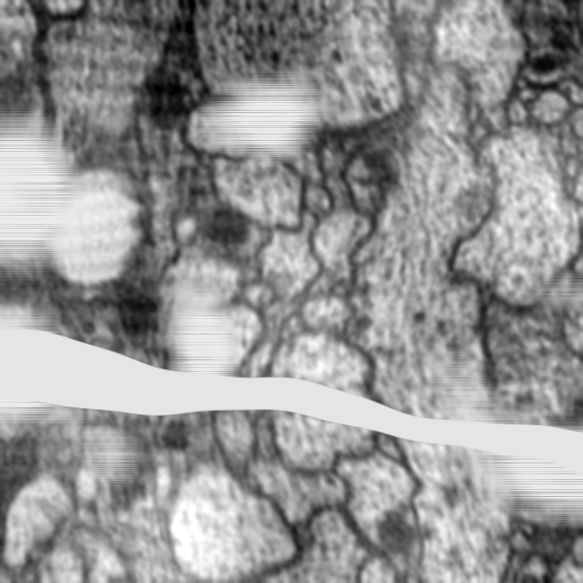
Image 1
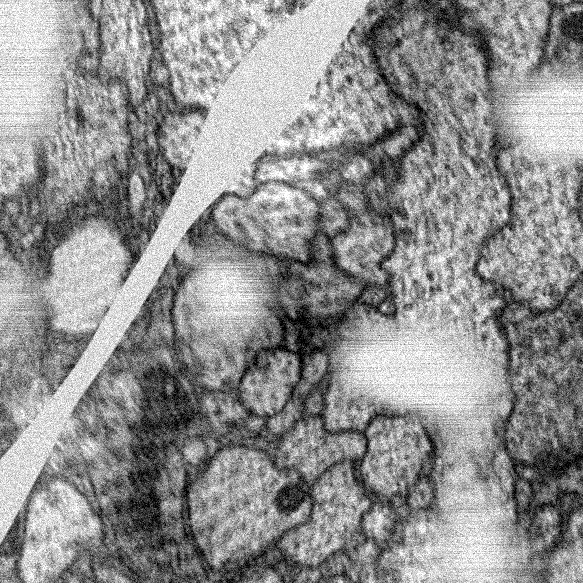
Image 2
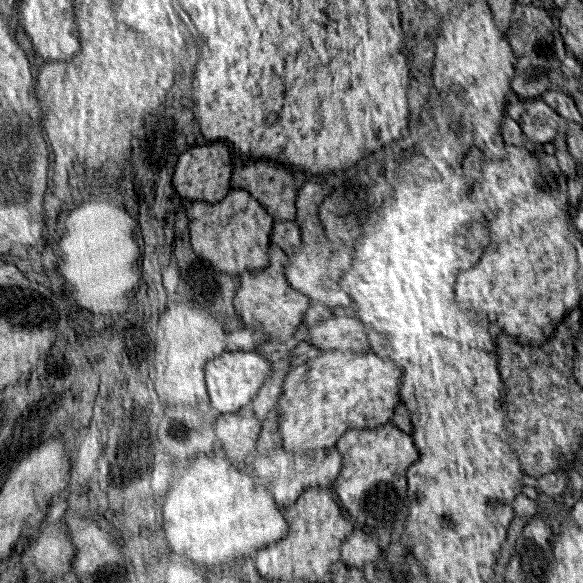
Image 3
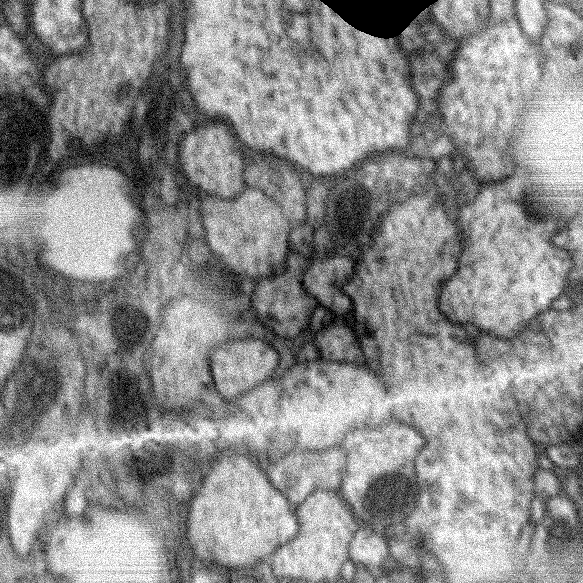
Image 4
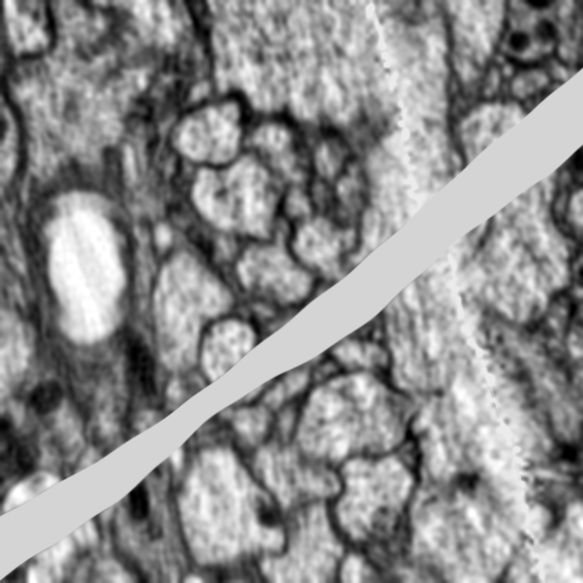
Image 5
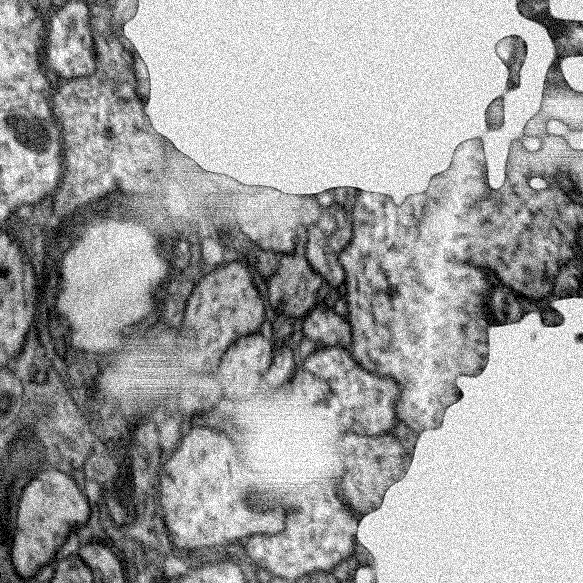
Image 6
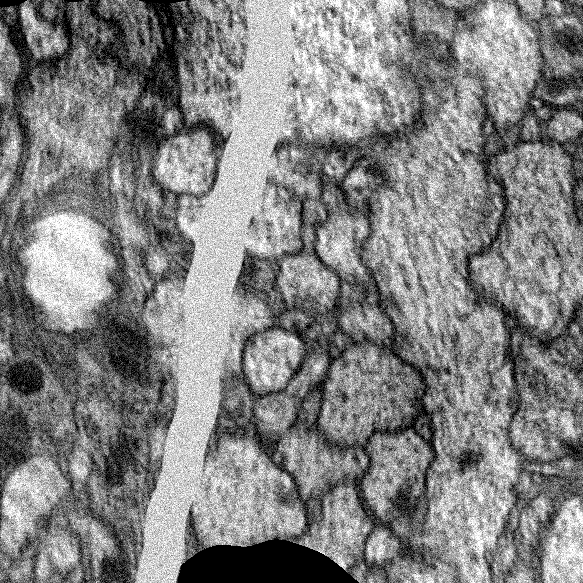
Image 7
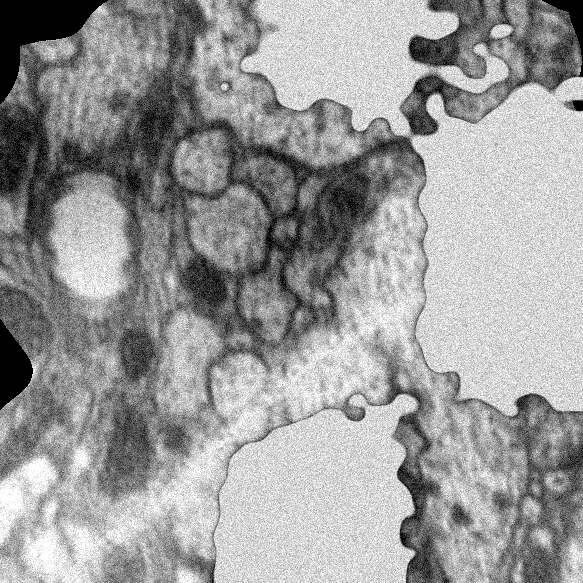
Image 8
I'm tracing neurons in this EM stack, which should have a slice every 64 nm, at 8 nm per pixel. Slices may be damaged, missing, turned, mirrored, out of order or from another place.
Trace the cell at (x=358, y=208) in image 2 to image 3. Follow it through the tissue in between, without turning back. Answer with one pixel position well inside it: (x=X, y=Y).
(x=313, y=232)

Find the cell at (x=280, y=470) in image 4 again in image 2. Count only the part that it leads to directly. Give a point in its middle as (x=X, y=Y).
(x=301, y=443)

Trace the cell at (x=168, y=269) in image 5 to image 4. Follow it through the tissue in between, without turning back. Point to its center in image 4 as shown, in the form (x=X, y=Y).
(x=177, y=365)

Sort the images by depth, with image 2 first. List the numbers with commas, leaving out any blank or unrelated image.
2, 6, 5, 7, 1, 3, 8, 4

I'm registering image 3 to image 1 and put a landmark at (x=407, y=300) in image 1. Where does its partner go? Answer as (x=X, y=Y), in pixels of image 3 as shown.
(x=421, y=318)

